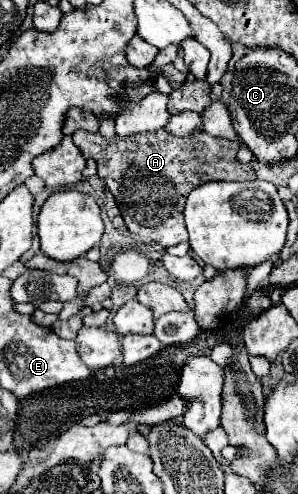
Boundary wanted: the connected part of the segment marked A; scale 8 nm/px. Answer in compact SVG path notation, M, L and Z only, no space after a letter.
M160 129L112 143L102 135L88 131L76 131L72 137L84 157L96 159L98 177L112 191L128 231L156 241L162 247L188 241L188 231L184 227L182 215L184 201L188 193L200 183L252 181L256 177L248 165L236 161L240 143L212 137L204 131L196 131L196 135L188 137L176 137L166 129Z

